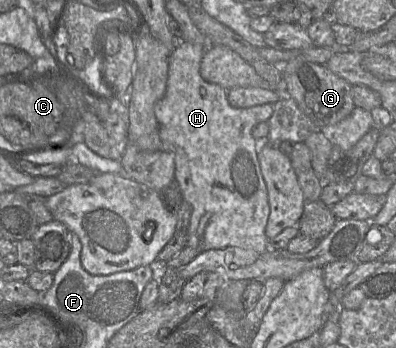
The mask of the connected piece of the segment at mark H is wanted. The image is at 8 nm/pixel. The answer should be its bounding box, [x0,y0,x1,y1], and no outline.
[154,41,274,253]

